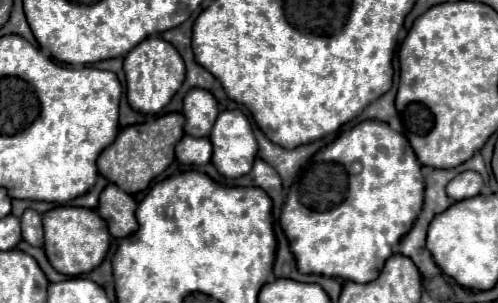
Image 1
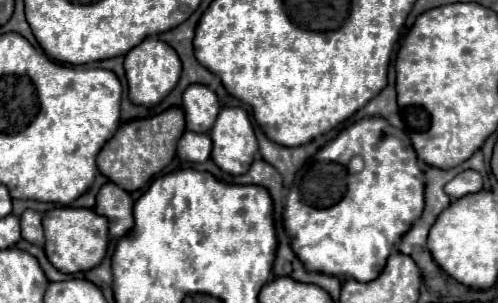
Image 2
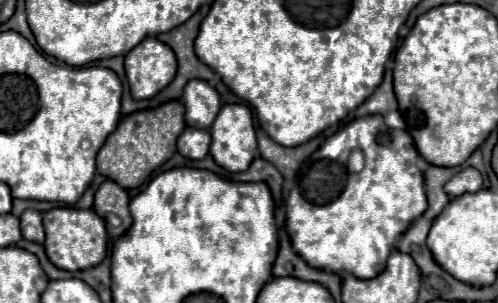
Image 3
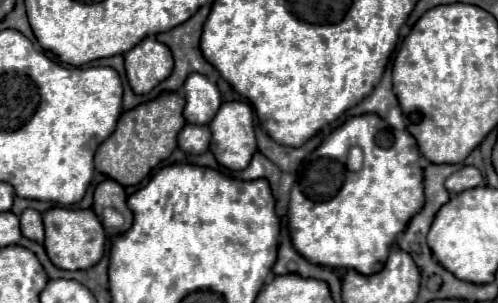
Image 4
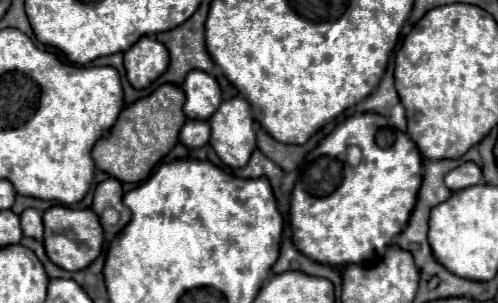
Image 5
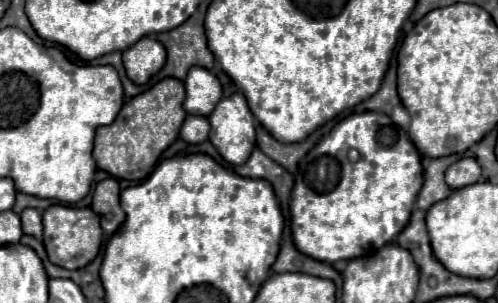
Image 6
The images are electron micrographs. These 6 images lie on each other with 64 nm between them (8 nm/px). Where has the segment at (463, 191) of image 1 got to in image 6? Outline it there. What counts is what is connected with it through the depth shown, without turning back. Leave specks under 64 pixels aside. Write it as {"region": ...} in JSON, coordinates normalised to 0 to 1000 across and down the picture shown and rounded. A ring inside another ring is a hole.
{"region":[[[928,521],[896,561],[896,607],[908,627],[932,620],[940,607],[956,607],[956,601],[964,601],[964,587],[968,587],[964,548],[952,521]]]}

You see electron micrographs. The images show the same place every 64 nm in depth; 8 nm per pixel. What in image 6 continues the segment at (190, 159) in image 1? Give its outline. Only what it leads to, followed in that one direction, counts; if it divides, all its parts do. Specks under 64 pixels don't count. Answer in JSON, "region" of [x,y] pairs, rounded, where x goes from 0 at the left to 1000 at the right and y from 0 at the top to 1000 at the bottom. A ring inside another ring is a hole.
{"region":[[[373,383],[365,422],[361,422],[361,455],[378,475],[402,475],[418,455],[422,409],[418,389],[410,383]]]}

